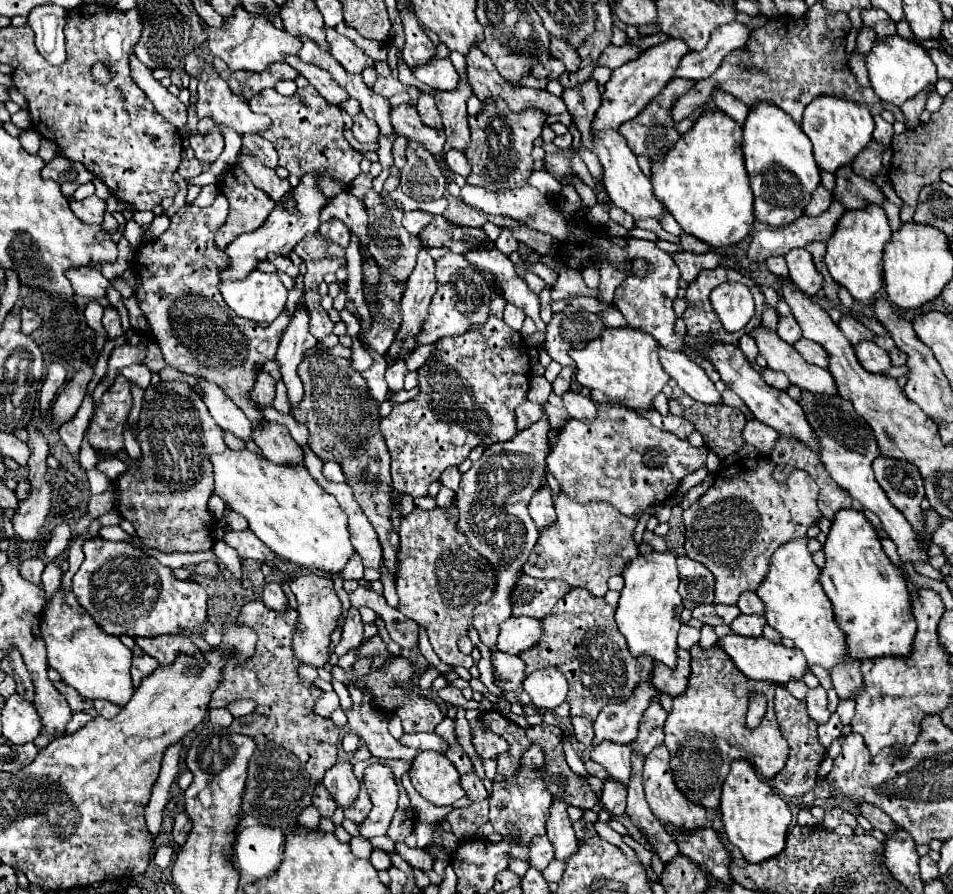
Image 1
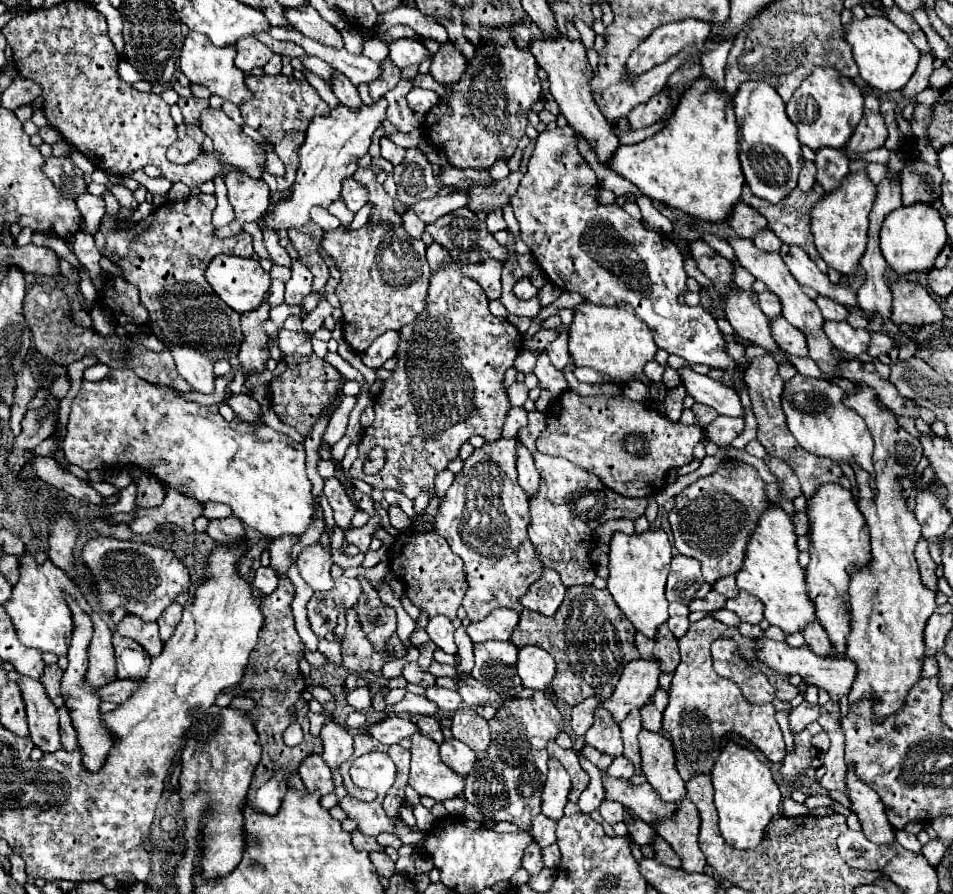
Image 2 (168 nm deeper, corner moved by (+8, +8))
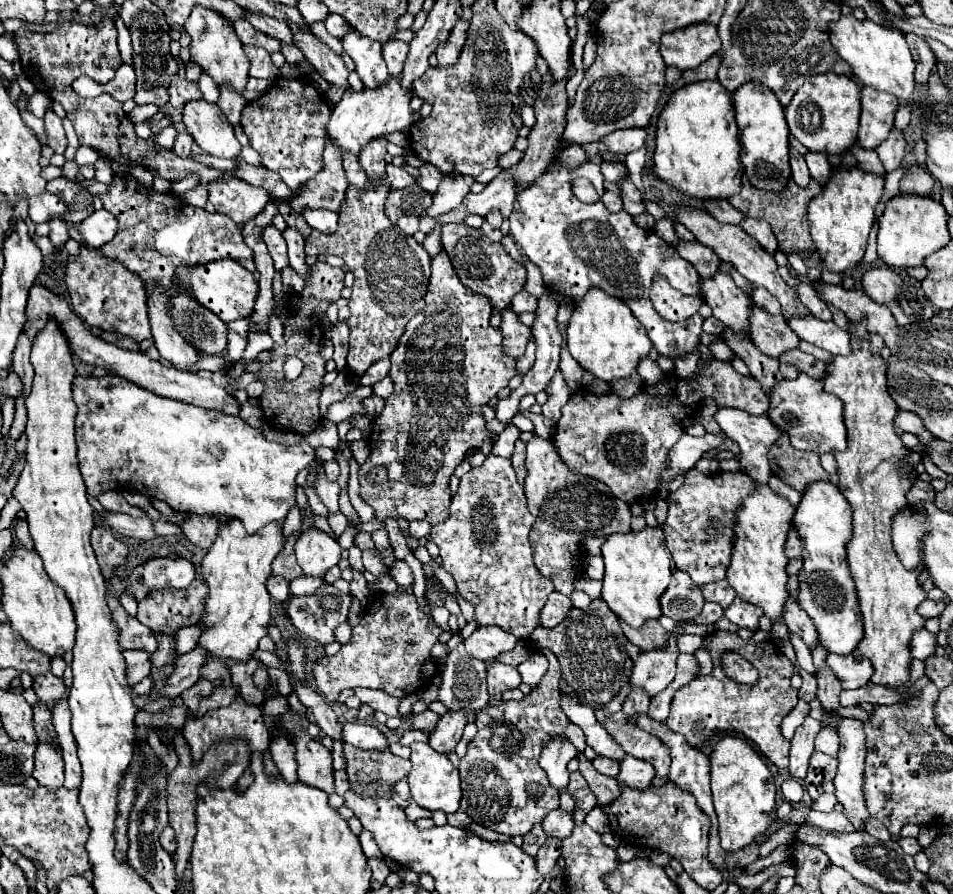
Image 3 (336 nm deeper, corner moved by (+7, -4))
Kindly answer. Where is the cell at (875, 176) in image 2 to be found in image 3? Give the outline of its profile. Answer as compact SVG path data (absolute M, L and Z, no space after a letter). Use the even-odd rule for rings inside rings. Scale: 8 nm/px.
M855 143L855 145L851 145L851 153L853 153L853 157L857 159L857 163L859 163L861 169L871 171L871 173L877 173L877 175L883 175L883 173L885 173L885 171L883 171L883 165L881 165L881 161L879 161L879 157L877 157L875 151L861 149L861 147Z

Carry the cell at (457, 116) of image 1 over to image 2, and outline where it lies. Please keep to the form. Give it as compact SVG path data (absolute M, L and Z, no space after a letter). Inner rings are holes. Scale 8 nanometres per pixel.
M452 43L440 45L440 51L434 55L434 61L430 65L430 75L440 85L456 85L466 71L466 61L460 51L452 47Z

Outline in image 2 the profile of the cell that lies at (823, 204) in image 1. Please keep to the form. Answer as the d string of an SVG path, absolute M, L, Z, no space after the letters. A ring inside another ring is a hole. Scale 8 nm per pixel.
M804 161L804 167L800 171L800 181L798 181L798 187L800 191L808 193L812 191L816 185L816 165L812 161Z

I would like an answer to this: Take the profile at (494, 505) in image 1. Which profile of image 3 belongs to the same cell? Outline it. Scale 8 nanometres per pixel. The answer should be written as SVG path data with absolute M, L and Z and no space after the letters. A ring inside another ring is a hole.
M489 455L483 465L473 467L469 473L461 477L459 491L451 501L451 517L443 525L431 527L431 541L439 547L439 557L447 573L453 575L459 593L473 603L475 607L475 621L479 625L497 625L517 639L525 639L539 627L539 611L543 609L547 595L553 593L551 581L547 581L539 569L535 569L531 557L531 543L529 531L535 523L535 517L529 513L523 485L517 483L515 471L509 459L501 459Z

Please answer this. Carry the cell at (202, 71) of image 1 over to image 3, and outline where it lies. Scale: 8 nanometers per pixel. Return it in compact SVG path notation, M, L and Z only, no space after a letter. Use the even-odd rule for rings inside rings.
M195 5L187 23L185 31L191 35L191 59L205 71L209 73L217 85L231 83L231 87L239 93L243 93L245 83L247 83L247 73L249 73L249 59L243 53L243 45L233 31L233 25L227 17L213 9L205 9L203 5Z

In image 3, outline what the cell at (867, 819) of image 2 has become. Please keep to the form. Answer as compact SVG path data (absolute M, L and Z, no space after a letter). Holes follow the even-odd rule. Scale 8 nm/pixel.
M841 719L837 733L839 733L839 739L841 739L841 747L839 747L839 755L837 755L839 767L837 767L837 775L833 779L835 795L837 795L837 801L843 803L845 815L851 819L855 829L863 831L863 819L869 817L865 801L863 801L863 761L865 761L863 723L857 721L857 719Z

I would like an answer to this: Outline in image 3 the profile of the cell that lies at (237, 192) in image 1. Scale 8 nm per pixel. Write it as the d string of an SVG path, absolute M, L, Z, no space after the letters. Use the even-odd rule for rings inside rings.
M225 173L221 179L209 183L209 201L215 211L229 215L235 223L243 225L243 221L249 221L263 211L269 193L263 187L253 187L247 181Z

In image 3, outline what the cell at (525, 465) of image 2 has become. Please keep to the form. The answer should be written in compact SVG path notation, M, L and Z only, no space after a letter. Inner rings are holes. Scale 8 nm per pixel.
M521 439L515 443L515 451L511 455L511 463L515 467L515 473L519 477L519 483L523 483L525 481L525 475L527 475L527 469L525 469L525 443Z

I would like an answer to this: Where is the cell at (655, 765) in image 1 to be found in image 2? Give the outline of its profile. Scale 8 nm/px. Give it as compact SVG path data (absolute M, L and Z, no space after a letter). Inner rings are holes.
M640 731L642 773L666 803L680 803L686 797L686 785L674 767L674 751L670 739L662 733Z

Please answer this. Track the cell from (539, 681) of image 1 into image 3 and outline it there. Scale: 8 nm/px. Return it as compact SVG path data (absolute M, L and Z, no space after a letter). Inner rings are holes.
M533 653L533 655L531 655L527 661L523 661L517 669L519 669L519 673L521 673L521 679L523 679L527 685L535 687L535 685L541 681L541 677L545 675L547 667L549 667L547 657L541 655L541 653Z

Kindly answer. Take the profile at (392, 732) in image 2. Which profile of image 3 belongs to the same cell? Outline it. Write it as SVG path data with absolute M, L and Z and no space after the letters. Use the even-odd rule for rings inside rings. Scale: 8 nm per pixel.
M343 723L341 739L359 749L379 749L381 751L387 747L385 735L377 727L363 725L363 723Z

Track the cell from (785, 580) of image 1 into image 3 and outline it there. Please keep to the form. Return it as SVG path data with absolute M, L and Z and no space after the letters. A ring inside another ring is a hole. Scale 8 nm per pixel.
M755 483L755 489L751 495L747 495L737 509L737 517L733 523L733 555L731 565L727 569L727 581L737 591L737 595L763 609L763 613L775 621L781 619L783 605L789 597L785 585L787 585L787 557L783 553L783 545L787 541L787 533L791 529L795 507L789 503L789 499L777 495L769 485Z

